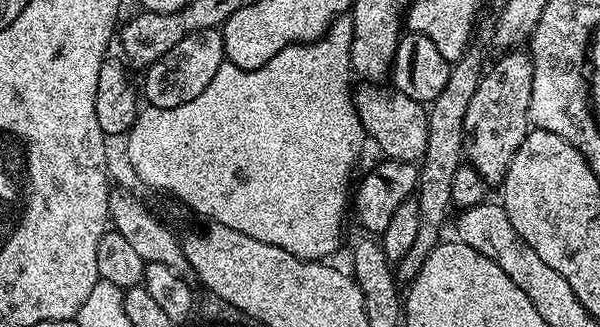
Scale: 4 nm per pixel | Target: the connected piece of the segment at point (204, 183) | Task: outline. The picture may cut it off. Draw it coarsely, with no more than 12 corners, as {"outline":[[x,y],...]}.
{"outline":[[351,18],[127,134],[141,184],[324,261],[366,142]]}

